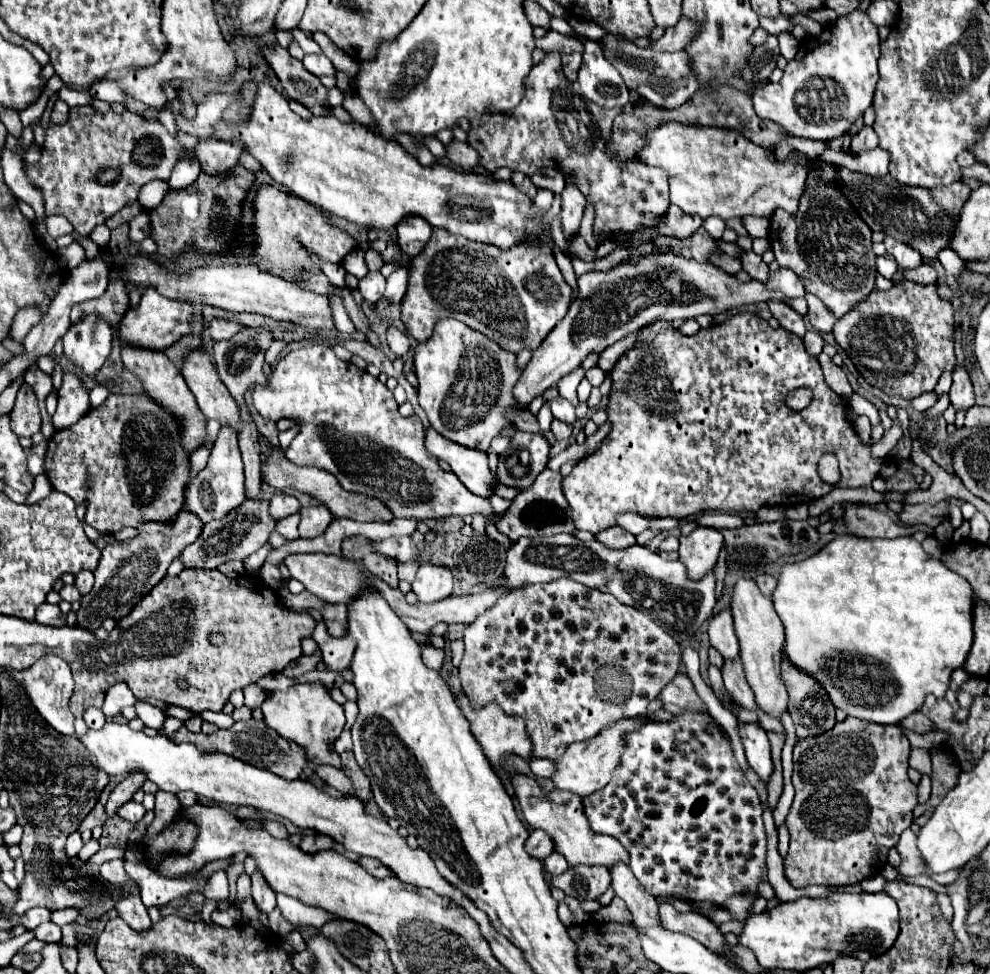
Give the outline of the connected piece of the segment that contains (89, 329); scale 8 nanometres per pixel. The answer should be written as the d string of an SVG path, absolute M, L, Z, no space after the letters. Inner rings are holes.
M86 316L76 326L70 326L62 338L64 356L84 374L96 376L110 354L112 330L100 316Z

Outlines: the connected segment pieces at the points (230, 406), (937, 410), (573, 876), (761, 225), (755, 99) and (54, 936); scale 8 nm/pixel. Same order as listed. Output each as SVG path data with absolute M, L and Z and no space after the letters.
M190 350L184 356L180 374L184 376L190 392L194 394L200 410L218 420L220 424L230 424L238 430L240 414L228 388L222 384L210 356L202 350Z
M948 393L943 394L939 397L936 404L932 407L927 409L924 412L924 415L929 418L935 418L939 415L942 415L942 413L950 406L950 400Z
M572 866L552 878L552 886L576 900L598 900L610 888L610 872L598 866Z
M744 216L742 218L744 228L748 230L748 234L752 238L768 238L768 228L770 228L770 220L768 218L756 218L756 216Z
M854 10L852 14L840 16L832 26L824 28L818 36L810 36L800 42L798 54L794 60L788 62L784 68L784 76L780 82L768 82L752 94L752 104L758 116L764 120L772 120L786 134L798 138L812 138L812 140L830 140L836 136L844 136L852 122L864 114L864 110L872 104L872 96L876 90L878 76L878 58L880 58L880 38L878 26L868 18L866 12Z
M44 922L44 924L40 924L36 930L34 930L34 934L36 934L36 938L38 940L42 940L42 942L60 942L60 938L62 938L62 934L60 934L60 926L56 926L54 922Z

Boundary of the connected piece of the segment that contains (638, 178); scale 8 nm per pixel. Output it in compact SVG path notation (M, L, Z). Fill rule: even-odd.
M550 52L526 76L524 96L510 114L504 114L502 120L498 120L498 114L470 120L468 144L480 154L480 166L486 168L488 172L498 170L500 166L506 166L512 172L524 172L526 176L532 176L540 168L554 168L562 172L564 180L580 188L586 200L594 206L594 236L610 238L614 232L634 232L654 224L658 226L670 206L668 172L662 172L660 168L650 168L642 164L640 158L618 162L604 152L606 142L610 140L610 134L612 134L612 122L620 112L622 110L604 110L588 102L580 94L578 82L568 82L566 76L562 74L560 56ZM594 148L596 148L596 160L590 160L590 154Z

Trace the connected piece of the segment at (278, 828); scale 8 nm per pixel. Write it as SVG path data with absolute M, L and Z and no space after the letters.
M265 820L263 827L275 838L287 839L289 837L289 832L285 826L277 821Z

